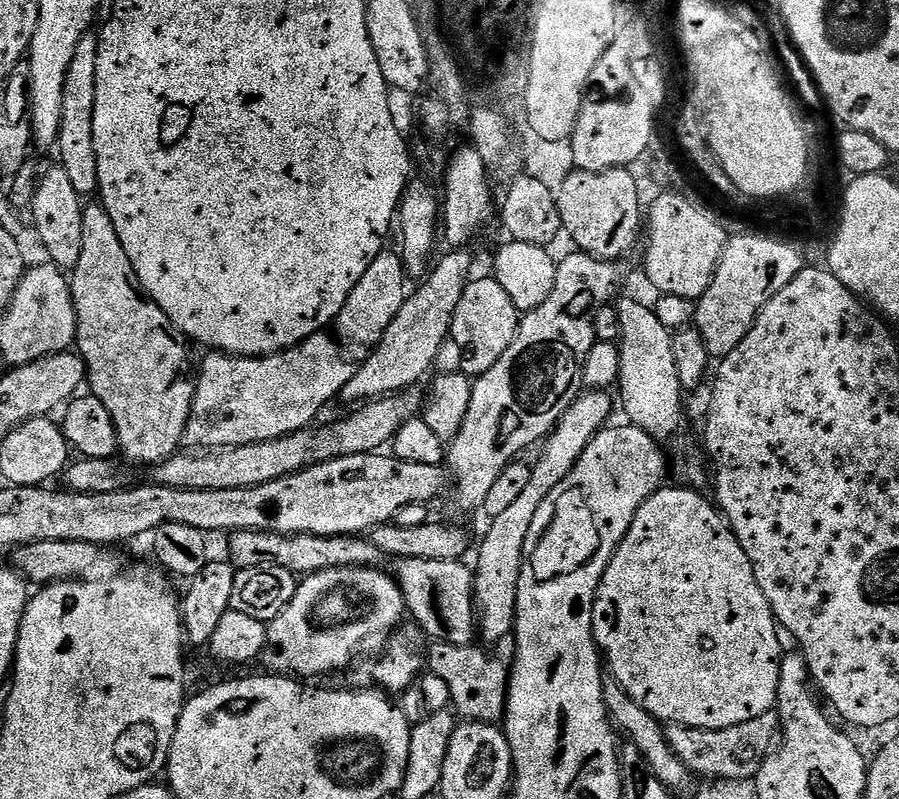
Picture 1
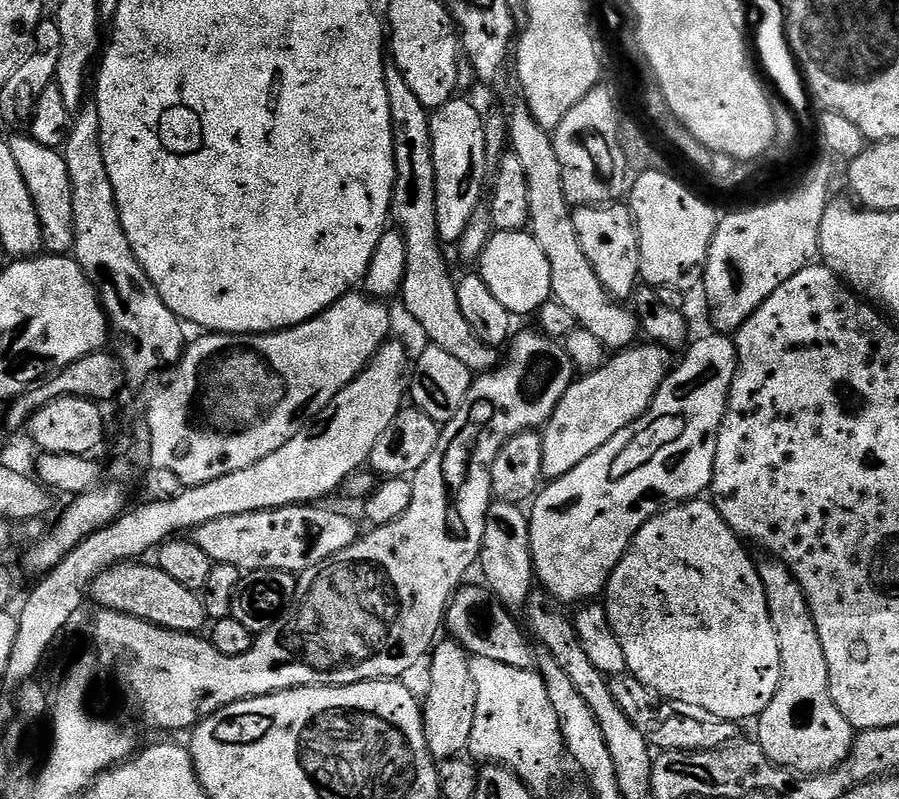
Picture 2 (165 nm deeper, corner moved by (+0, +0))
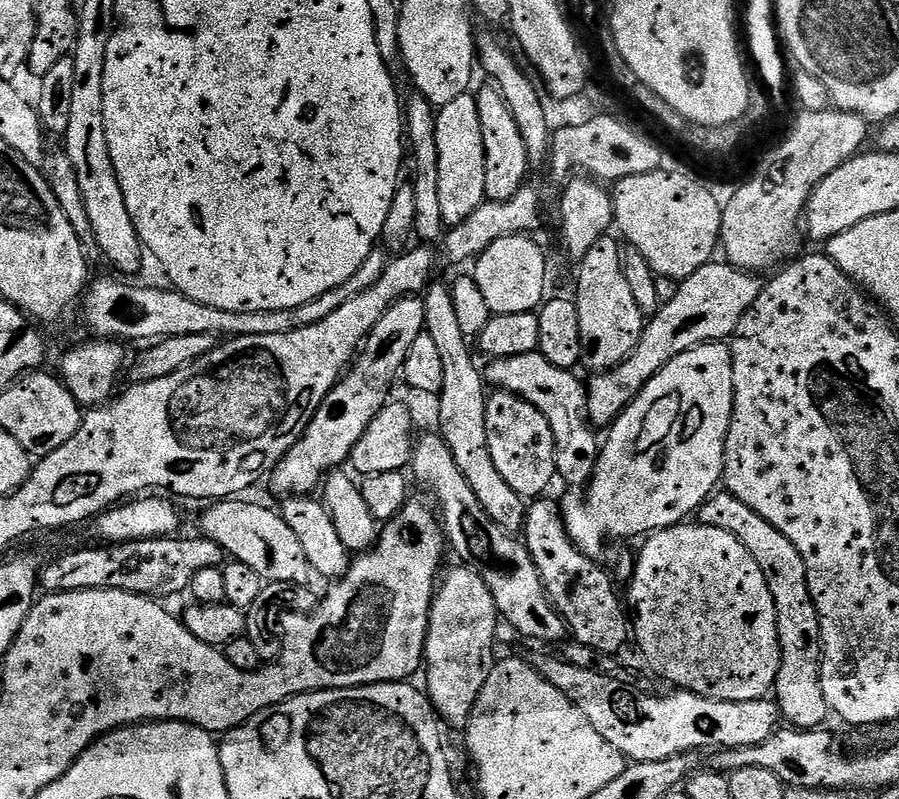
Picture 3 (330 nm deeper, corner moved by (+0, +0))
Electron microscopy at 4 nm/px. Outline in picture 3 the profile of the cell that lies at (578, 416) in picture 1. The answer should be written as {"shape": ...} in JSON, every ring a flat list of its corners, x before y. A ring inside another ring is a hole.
{"shape":[[713,262,682,281,674,298,647,321,642,338,631,355,616,368,593,375,593,380,587,381,588,418,593,425,604,430,615,424,640,391,671,360,678,358,678,354,689,352,699,344,727,341,760,294,762,284,756,280,759,279,753,273,743,272,730,263]]}

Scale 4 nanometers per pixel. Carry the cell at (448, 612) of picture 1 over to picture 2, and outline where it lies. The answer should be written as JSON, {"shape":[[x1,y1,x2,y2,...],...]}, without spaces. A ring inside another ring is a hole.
{"shape":[[464,586,453,596,446,613,446,628,451,639,464,647,472,656,494,658,494,662,502,662,502,666,515,668,532,668,534,665,534,647,529,633,522,627,513,613,506,611,500,601,488,591,487,587,468,588]]}

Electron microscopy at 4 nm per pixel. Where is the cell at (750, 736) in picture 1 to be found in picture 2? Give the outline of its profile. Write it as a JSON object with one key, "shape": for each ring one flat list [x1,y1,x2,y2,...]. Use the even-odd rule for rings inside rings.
{"shape":[[628,672,611,677,608,686,610,694,614,694,614,702,622,706,622,714,626,714,626,718,630,718,634,726,638,726,638,734,642,734,642,738,646,738,653,749,665,752,697,752,725,748,741,739,739,723,698,714,698,709,694,706,666,702,664,697,638,682,638,678]]}

